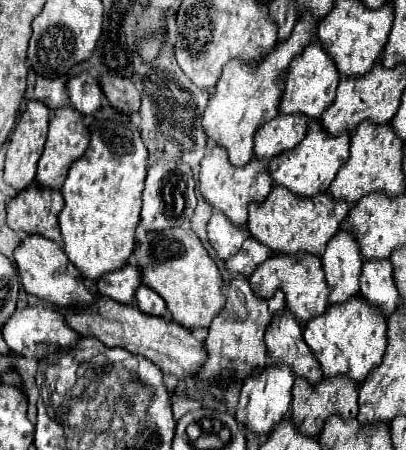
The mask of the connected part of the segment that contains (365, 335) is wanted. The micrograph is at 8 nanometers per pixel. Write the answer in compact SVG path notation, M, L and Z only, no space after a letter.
M359 295L341 307L327 307L327 311L307 323L303 339L321 365L323 377L333 379L339 375L349 377L357 385L381 363L387 347L387 321L375 307L369 307Z

